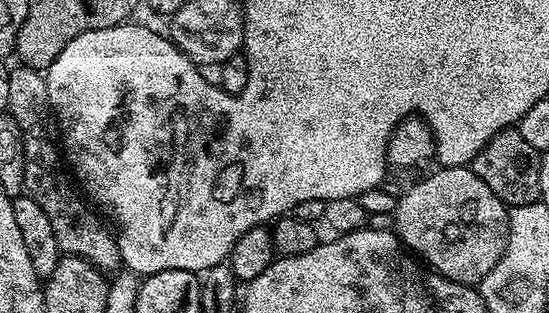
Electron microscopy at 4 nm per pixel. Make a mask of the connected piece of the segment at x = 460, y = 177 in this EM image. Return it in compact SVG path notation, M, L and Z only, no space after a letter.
M443 166L437 167L437 172L429 174L425 180L420 180L405 196L401 195L396 201L396 210L394 213L394 231L400 237L400 243L408 249L409 252L415 254L427 267L433 272L442 274L446 278L450 278L459 284L470 284L473 286L479 285L482 278L486 278L486 274L490 274L490 270L494 270L494 266L502 258L502 254L506 250L506 242L508 241L508 214L509 207L504 204L498 194L494 194L494 190L490 190L490 186L486 186L486 182L482 182L482 178L478 178L478 174L472 172L471 167L465 166L462 168L446 168Z

